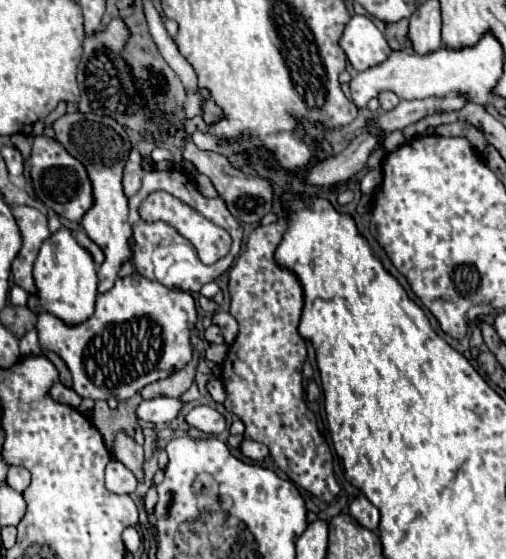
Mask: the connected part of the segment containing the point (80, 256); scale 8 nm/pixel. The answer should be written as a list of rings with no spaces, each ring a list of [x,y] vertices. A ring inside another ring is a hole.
[[[61,227],[41,247],[35,265],[33,279],[37,293],[29,295],[27,307],[33,313],[53,313],[67,325],[79,325],[93,315],[97,297],[97,269],[91,255],[73,239],[71,231]]]

